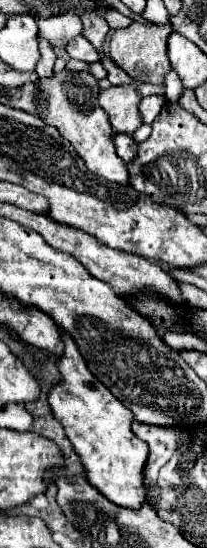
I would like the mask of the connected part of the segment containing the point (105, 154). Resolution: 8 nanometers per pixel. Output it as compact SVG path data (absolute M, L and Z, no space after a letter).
M54 71L52 77L38 79L36 83L36 99L42 99L46 103L46 109L38 111L38 117L46 125L56 127L60 135L74 145L76 153L84 159L90 171L116 183L128 183L126 163L118 159L118 155L114 155L114 145L110 145L112 127L106 111L98 105L98 91L100 89L96 77L86 71Z

